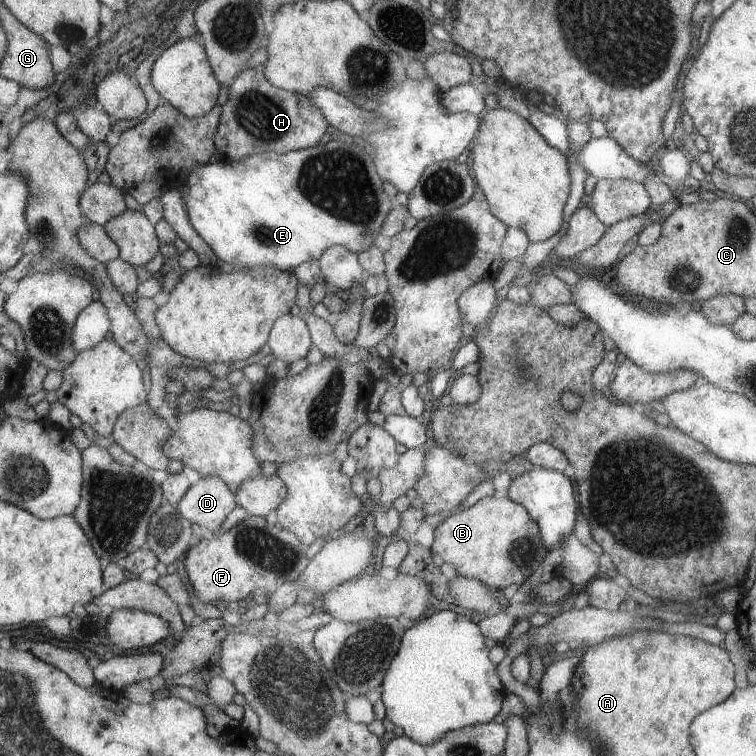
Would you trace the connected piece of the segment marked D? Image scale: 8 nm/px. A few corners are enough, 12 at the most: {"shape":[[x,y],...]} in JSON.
{"shape":[[201,477],[176,509],[212,534],[235,508],[217,477]]}

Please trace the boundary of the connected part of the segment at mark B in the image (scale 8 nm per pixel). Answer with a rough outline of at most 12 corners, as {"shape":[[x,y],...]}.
{"shape":[[495,496],[436,523],[431,554],[492,590],[546,555],[524,506]]}

